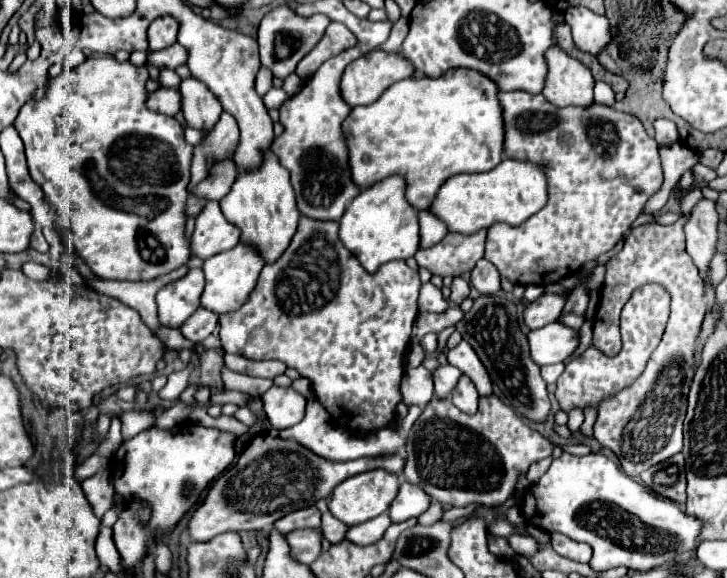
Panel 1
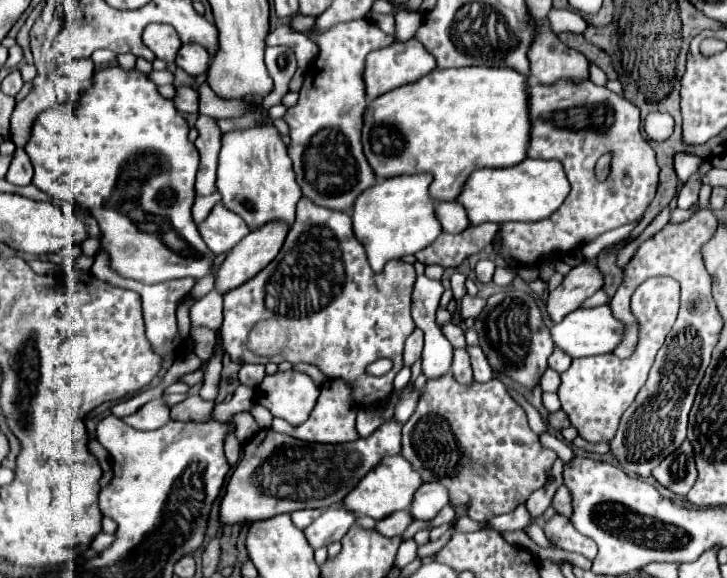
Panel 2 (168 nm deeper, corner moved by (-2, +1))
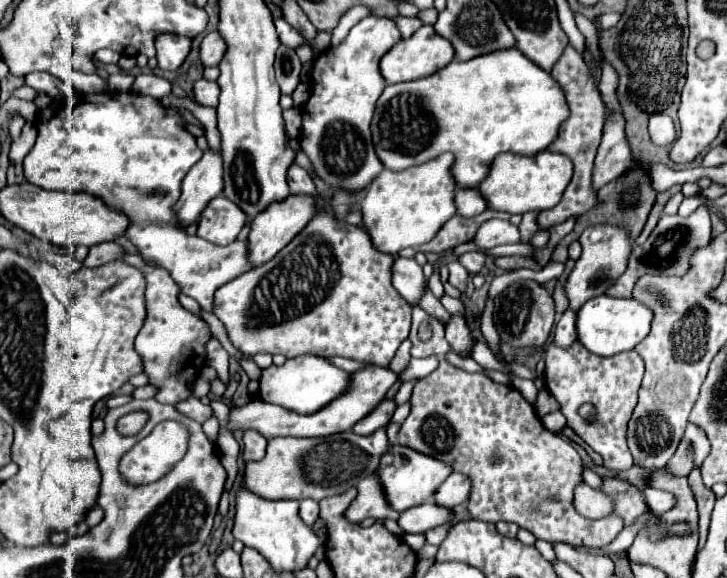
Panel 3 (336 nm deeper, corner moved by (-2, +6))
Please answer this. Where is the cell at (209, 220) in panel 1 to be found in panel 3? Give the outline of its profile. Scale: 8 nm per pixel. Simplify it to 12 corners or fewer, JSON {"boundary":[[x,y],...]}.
{"boundary":[[217,196],[201,212],[197,236],[231,244],[247,216]]}

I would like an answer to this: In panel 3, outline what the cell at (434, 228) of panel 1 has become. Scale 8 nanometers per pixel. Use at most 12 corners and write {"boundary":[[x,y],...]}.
{"boundary":[[475,188],[457,190],[457,216],[471,218],[487,208]]}

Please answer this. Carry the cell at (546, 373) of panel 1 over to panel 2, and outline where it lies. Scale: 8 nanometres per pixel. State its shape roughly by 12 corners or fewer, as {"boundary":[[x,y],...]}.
{"boundary":[[559,347],[549,357],[549,367],[567,371],[571,357]]}

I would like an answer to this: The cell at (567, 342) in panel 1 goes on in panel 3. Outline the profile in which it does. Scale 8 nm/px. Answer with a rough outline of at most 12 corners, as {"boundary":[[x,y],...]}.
{"boundary":[[595,296],[577,314],[593,354],[633,350],[653,312],[629,298]]}

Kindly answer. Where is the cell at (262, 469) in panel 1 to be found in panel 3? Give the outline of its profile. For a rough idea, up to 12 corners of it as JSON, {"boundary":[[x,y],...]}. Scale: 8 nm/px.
{"boundary":[[369,436],[269,438],[243,486],[267,500],[323,500],[373,474]]}

